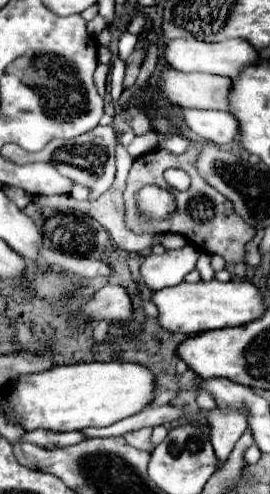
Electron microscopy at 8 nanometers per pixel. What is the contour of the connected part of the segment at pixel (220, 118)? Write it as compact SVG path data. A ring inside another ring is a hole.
M182 110L182 120L188 124L188 128L214 144L226 144L232 142L236 136L238 122L228 112L220 110Z

